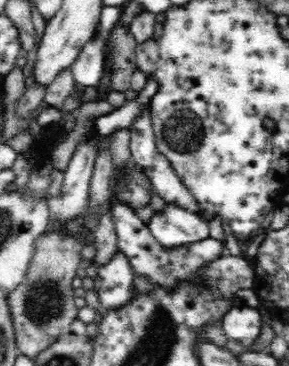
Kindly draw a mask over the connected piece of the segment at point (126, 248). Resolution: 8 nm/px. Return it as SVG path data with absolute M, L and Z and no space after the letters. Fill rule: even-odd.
M112 200L109 209L118 236L118 250L129 260L131 269L138 276L144 276L158 286L174 290L179 285L179 281L194 279L204 265L210 265L210 262L218 260L226 251L224 242L212 237L175 248L164 247L155 240L149 227L140 220L132 208Z

